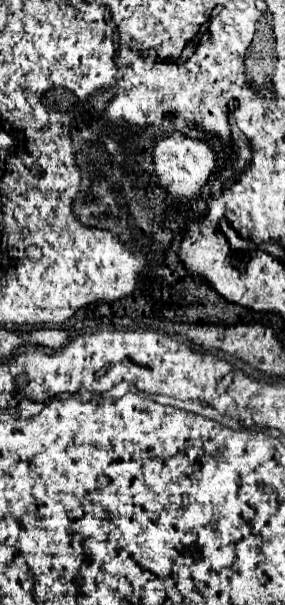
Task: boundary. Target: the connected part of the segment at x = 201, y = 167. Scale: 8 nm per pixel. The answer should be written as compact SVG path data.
M174 132L170 138L156 140L154 166L158 174L158 184L168 194L170 200L192 202L200 194L200 188L208 182L208 176L216 166L216 154L208 144L186 138L180 132Z

